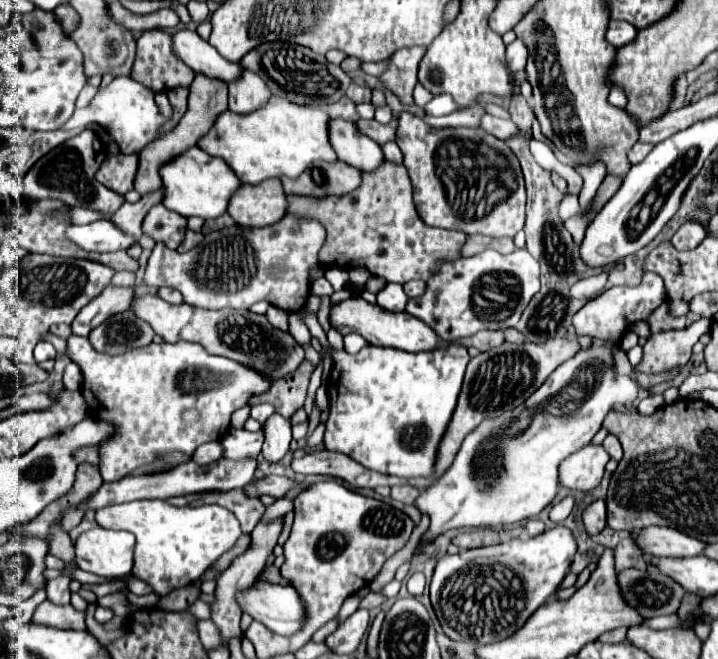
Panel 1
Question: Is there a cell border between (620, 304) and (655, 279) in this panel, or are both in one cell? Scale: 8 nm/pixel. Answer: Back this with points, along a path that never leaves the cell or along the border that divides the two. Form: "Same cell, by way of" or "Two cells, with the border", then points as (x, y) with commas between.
Same cell, by way of (621, 301), (651, 293)

